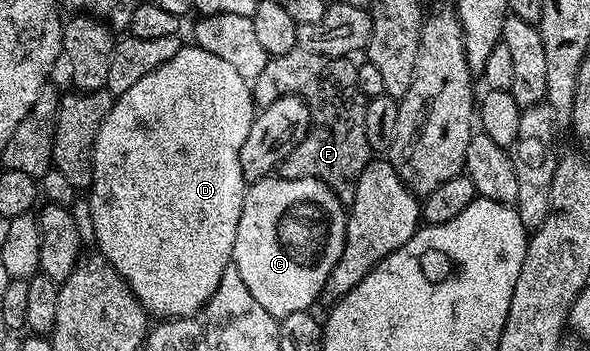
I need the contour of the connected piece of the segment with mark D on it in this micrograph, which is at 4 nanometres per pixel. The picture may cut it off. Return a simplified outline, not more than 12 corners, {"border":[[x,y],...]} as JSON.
{"border":[[184,44],[114,98],[94,247],[155,319],[233,261],[252,86]]}

